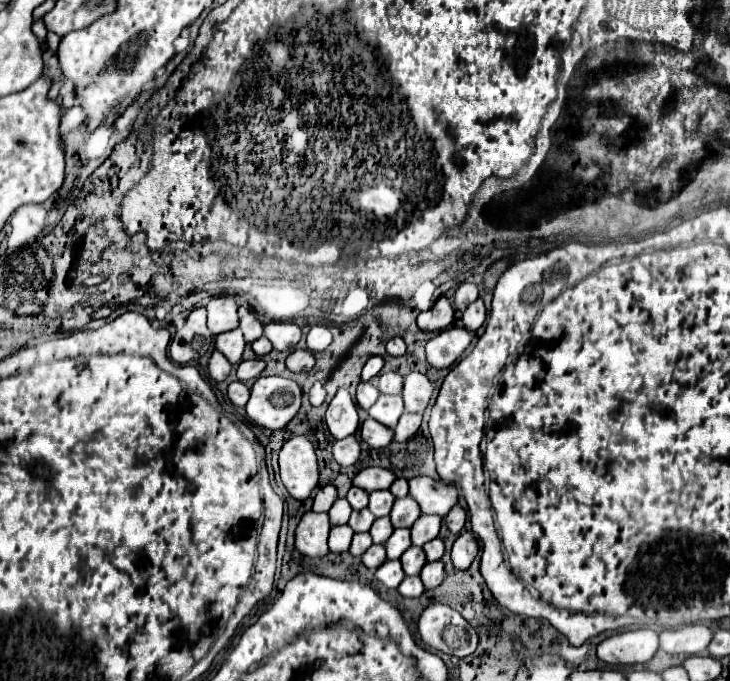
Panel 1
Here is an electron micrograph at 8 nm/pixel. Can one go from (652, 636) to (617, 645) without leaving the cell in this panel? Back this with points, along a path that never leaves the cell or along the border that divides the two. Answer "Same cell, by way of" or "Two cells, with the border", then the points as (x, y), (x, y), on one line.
Same cell, by way of (635, 640)

